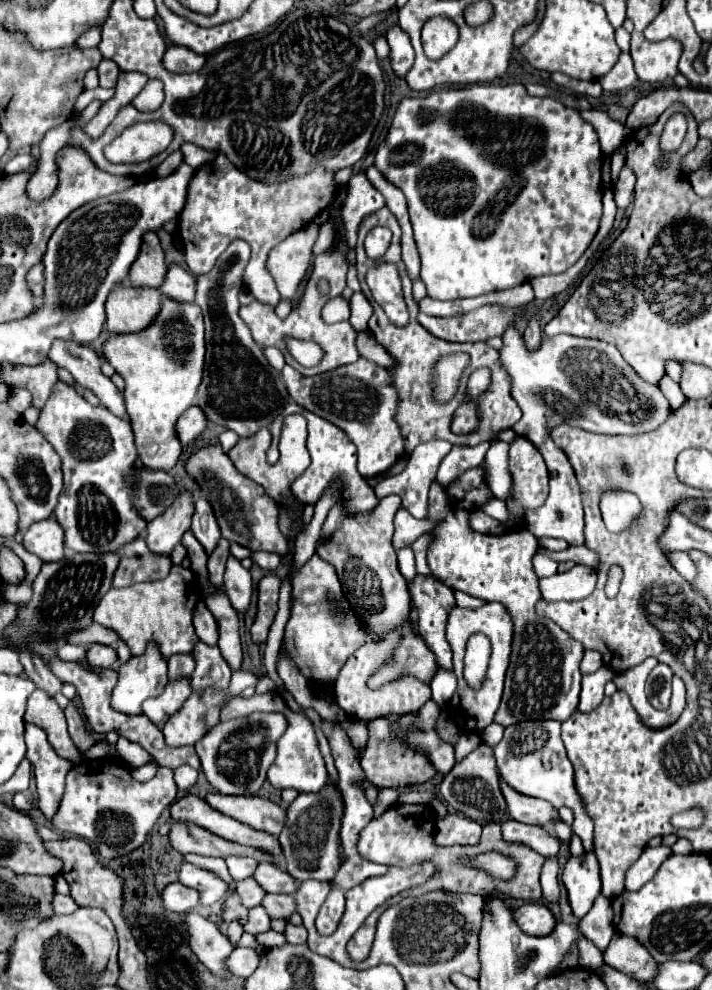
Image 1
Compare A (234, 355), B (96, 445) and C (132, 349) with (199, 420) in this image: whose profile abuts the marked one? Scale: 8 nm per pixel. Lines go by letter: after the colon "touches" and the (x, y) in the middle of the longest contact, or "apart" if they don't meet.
A: touches (204, 413)
B: apart
C: touches (177, 421)

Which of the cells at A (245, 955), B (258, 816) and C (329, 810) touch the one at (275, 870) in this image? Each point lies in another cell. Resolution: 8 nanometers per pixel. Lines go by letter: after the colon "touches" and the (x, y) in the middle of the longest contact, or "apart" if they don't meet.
A: apart
B: apart
C: touches (290, 873)

